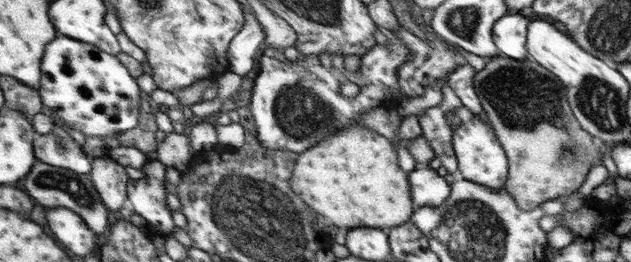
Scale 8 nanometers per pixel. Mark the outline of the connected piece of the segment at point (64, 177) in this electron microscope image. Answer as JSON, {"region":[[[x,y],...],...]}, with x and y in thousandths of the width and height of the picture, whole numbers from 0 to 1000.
{"region":[[[63,618],[57,626],[57,649],[51,649],[51,664],[44,664],[41,679],[41,733],[51,740],[51,756],[73,794],[106,790],[120,805],[154,893],[173,885],[174,817],[143,664],[124,664],[109,641],[82,641],[79,626]]]}

